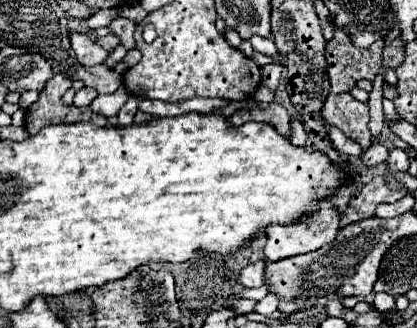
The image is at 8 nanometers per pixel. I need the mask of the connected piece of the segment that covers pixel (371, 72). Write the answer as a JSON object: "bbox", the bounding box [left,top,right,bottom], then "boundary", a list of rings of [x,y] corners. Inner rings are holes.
{"bbox":[325,27,385,93],"boundary":[[[335,27],[333,39],[325,47],[331,93],[351,91],[359,79],[373,83],[381,71],[383,45],[385,41],[379,39],[369,49],[359,49],[351,45],[351,37],[343,29]]]}

